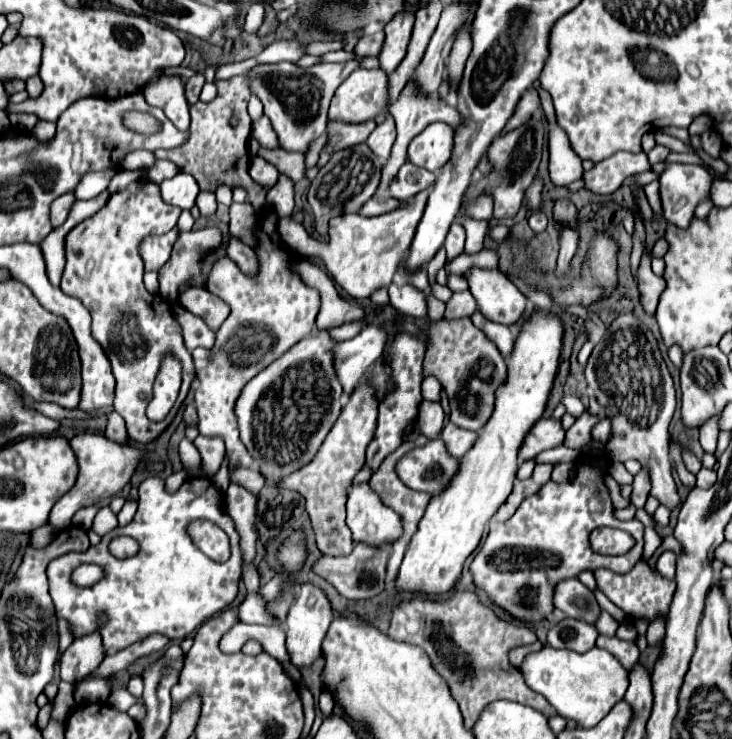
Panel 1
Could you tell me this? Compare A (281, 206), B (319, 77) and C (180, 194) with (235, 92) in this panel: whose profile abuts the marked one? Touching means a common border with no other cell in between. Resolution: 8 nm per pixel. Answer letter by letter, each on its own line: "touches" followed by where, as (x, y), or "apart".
A: touches (265, 197)
B: touches (248, 83)
C: touches (193, 178)

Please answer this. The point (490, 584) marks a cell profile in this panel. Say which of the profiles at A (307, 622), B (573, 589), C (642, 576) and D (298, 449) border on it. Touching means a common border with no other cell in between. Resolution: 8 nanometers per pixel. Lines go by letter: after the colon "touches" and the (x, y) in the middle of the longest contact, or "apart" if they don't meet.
A: apart
B: touches (558, 585)
C: touches (616, 572)
D: apart

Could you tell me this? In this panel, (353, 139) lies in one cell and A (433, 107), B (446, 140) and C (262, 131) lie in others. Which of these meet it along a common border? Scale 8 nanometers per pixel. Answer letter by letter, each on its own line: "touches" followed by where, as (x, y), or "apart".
A: apart
B: apart
C: apart

